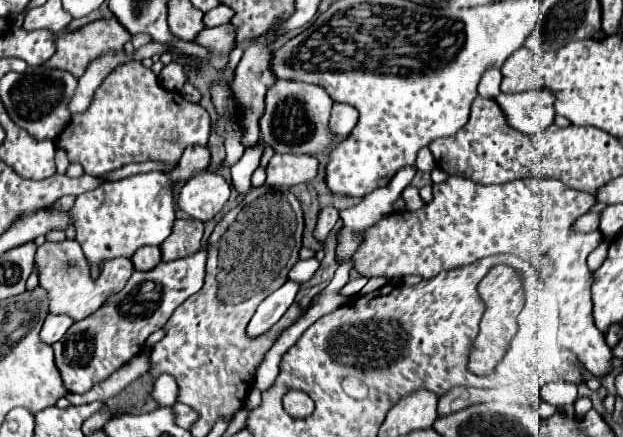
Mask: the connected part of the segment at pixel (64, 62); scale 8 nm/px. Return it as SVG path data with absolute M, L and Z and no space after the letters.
M110 18L110 20L96 20L76 32L64 32L56 38L56 52L54 56L46 62L46 66L50 68L60 68L60 70L66 70L70 74L74 74L76 78L80 78L88 66L90 60L94 60L96 56L100 56L102 52L106 50L122 50L122 46L130 40L132 36L124 30L124 26Z

